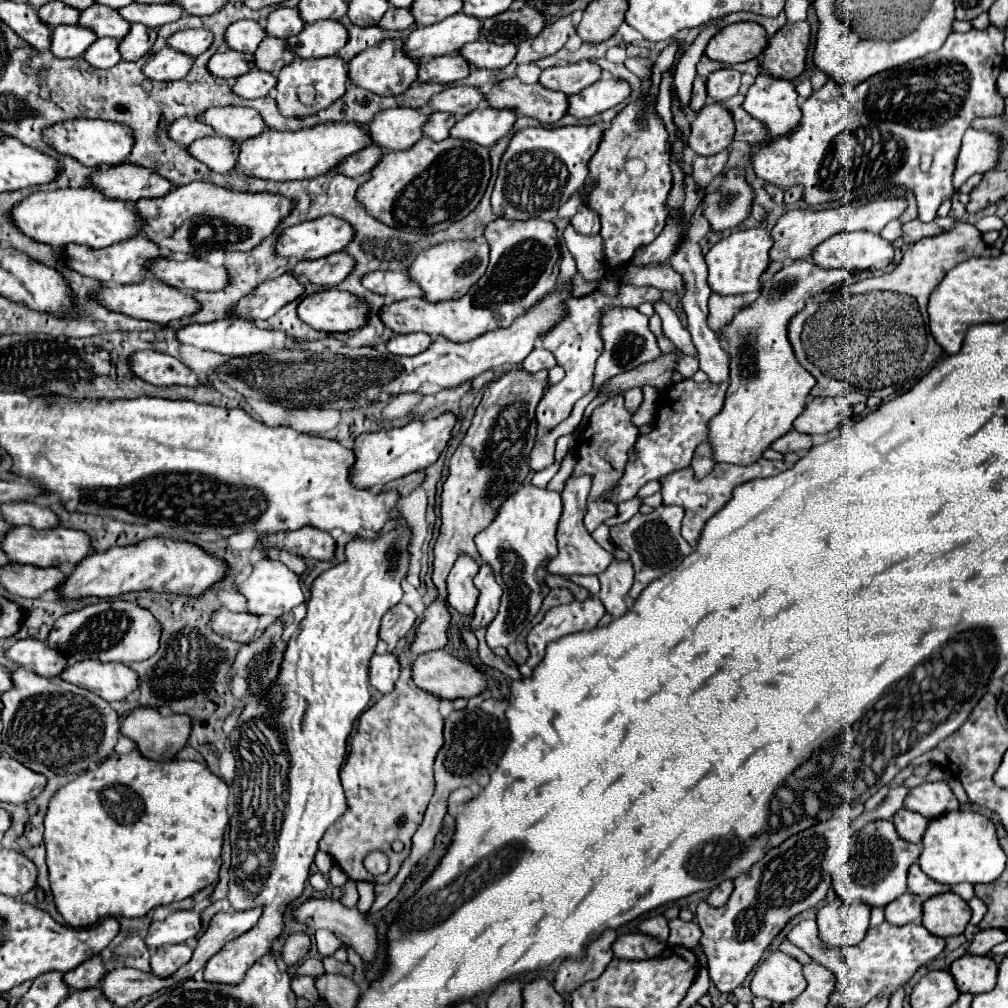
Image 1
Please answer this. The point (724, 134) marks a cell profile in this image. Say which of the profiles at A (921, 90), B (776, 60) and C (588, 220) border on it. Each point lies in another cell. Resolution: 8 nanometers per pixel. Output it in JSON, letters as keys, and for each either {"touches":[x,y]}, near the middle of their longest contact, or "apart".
{"A":{"touches":[734,122]},"B":"apart","C":"apart"}

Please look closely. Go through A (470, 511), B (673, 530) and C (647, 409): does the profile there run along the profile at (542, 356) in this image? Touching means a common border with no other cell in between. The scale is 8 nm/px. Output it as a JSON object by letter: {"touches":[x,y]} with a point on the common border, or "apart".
{"A":{"touches":[532,373]},"B":"apart","C":"apart"}

